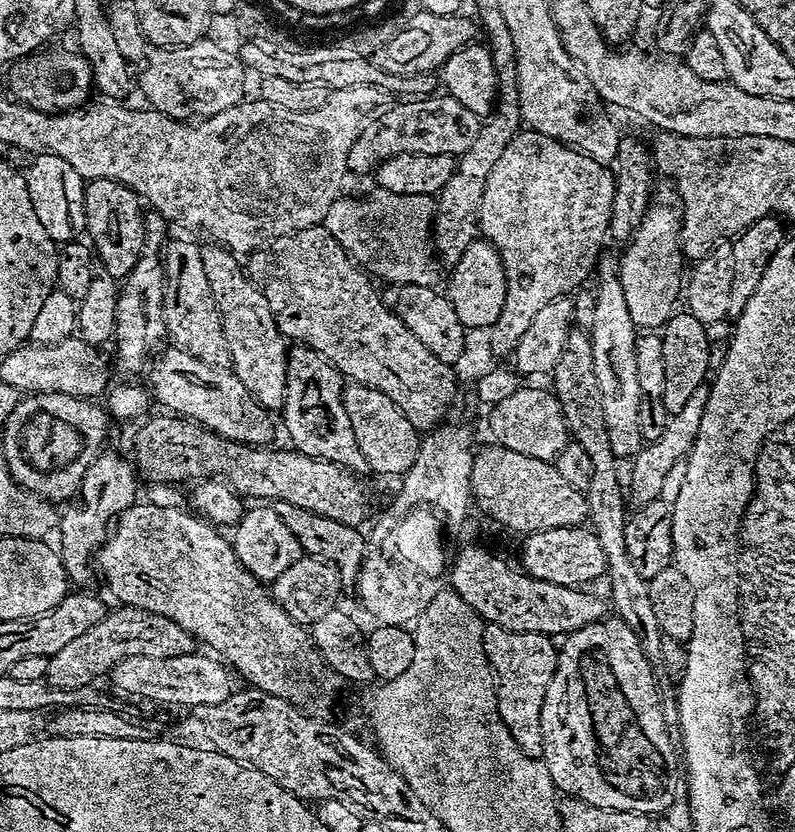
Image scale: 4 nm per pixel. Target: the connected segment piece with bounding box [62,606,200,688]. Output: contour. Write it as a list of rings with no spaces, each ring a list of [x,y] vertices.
[[[122,606],[118,611],[111,611],[103,621],[90,629],[88,633],[82,634],[82,638],[78,638],[74,643],[62,653],[62,661],[64,660],[64,680],[63,687],[78,688],[86,685],[95,685],[96,680],[107,677],[122,662],[126,662],[128,658],[174,658],[182,657],[199,651],[200,644],[195,636],[183,630],[182,626],[178,626],[172,619],[167,619],[164,615],[154,614],[148,610],[141,608],[130,608]]]

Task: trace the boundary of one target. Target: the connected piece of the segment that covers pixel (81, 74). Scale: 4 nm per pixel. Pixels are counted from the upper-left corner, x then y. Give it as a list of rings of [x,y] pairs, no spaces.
[[[40,50],[35,54],[21,59],[19,62],[11,65],[12,88],[23,103],[29,104],[34,110],[43,112],[70,112],[79,109],[81,106],[89,103],[88,95],[94,89],[94,75],[92,72],[92,63],[79,51],[73,52],[46,52]]]

